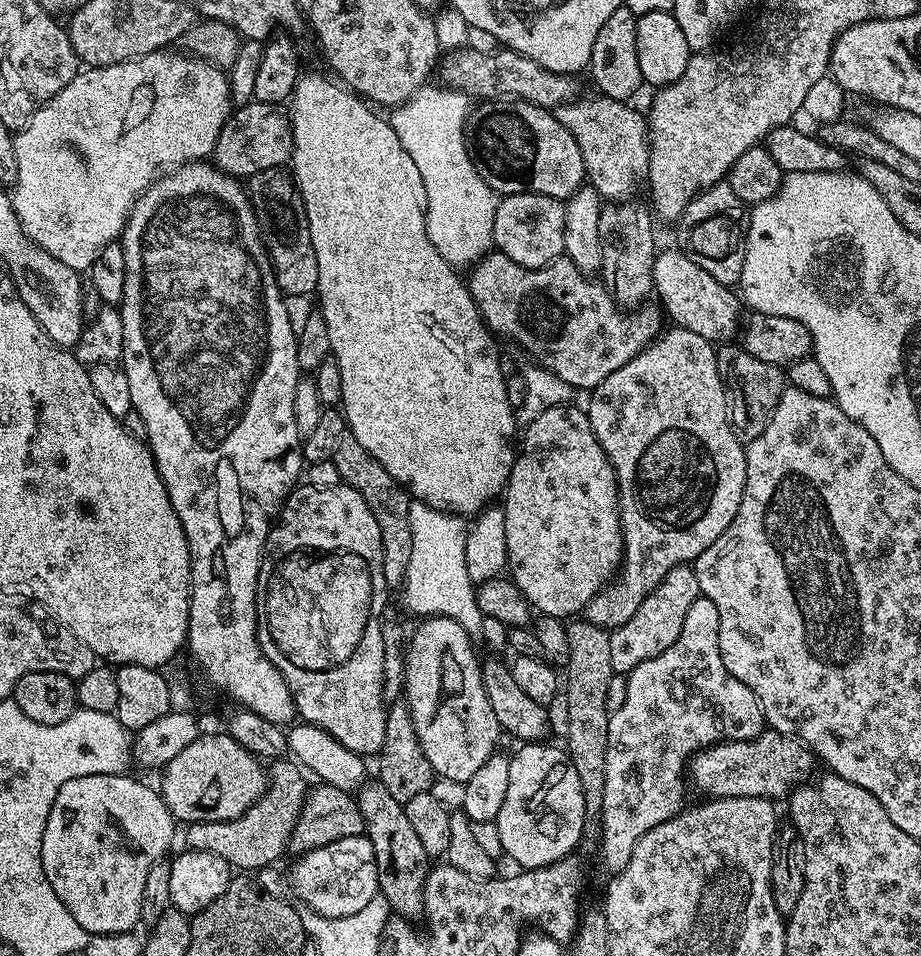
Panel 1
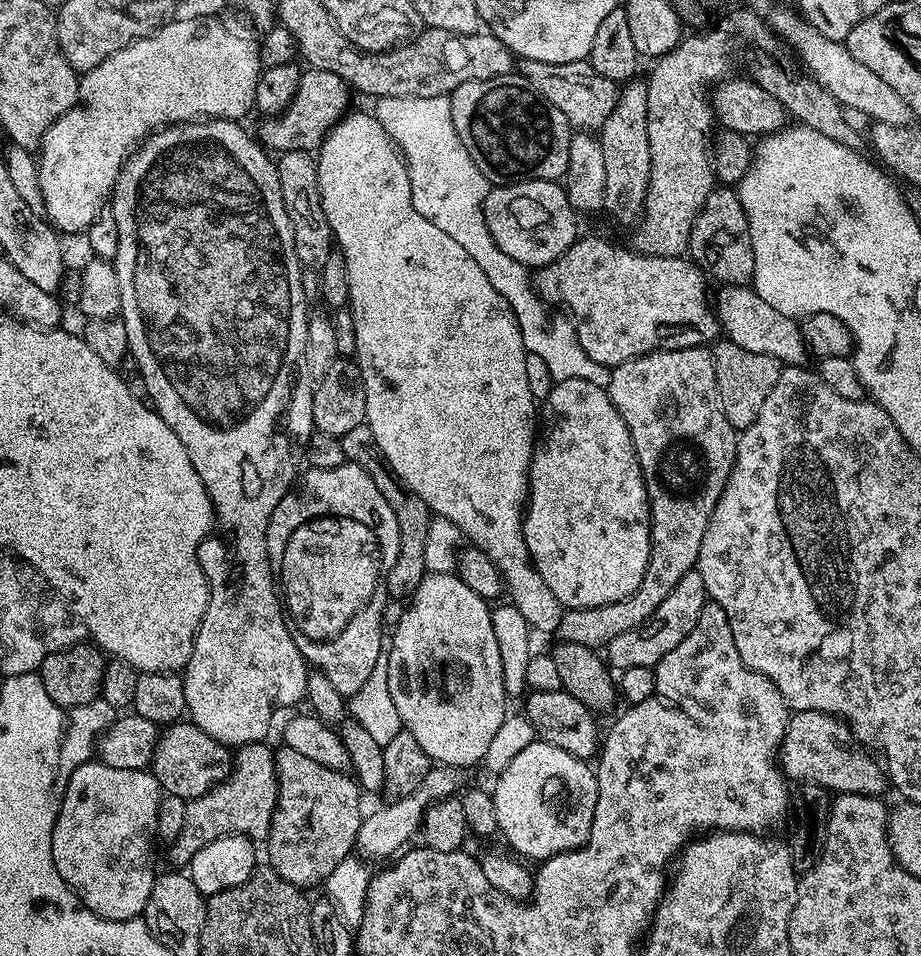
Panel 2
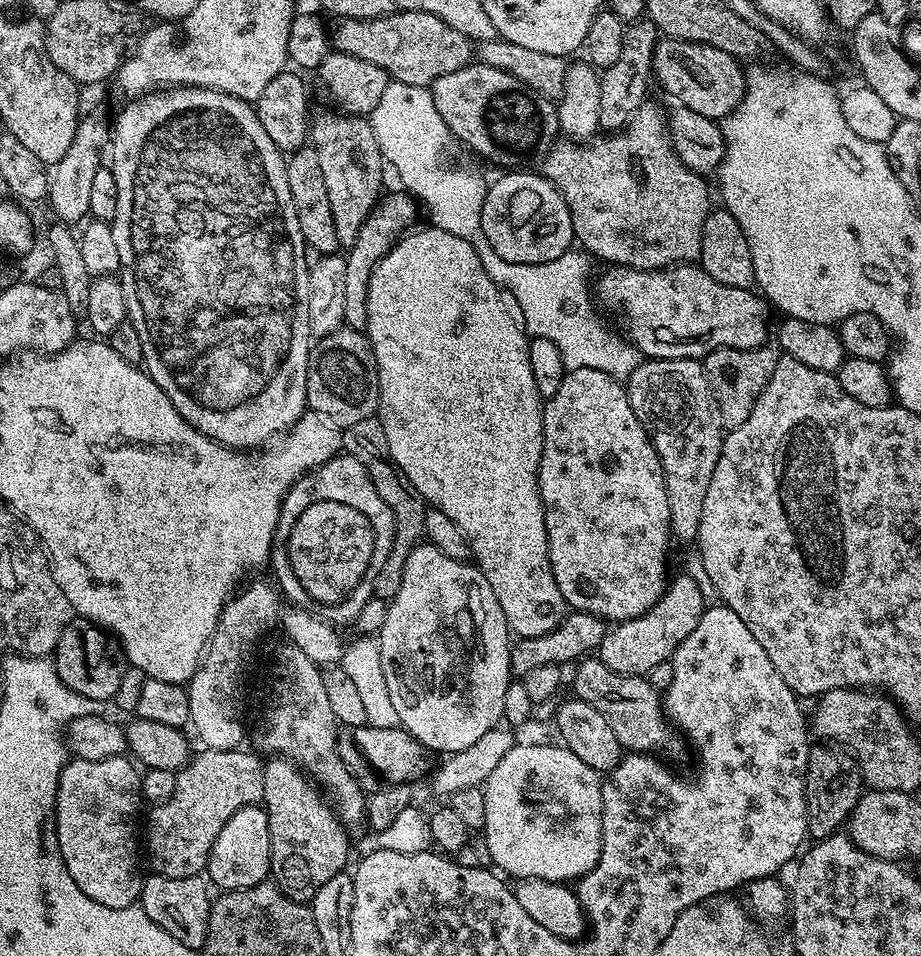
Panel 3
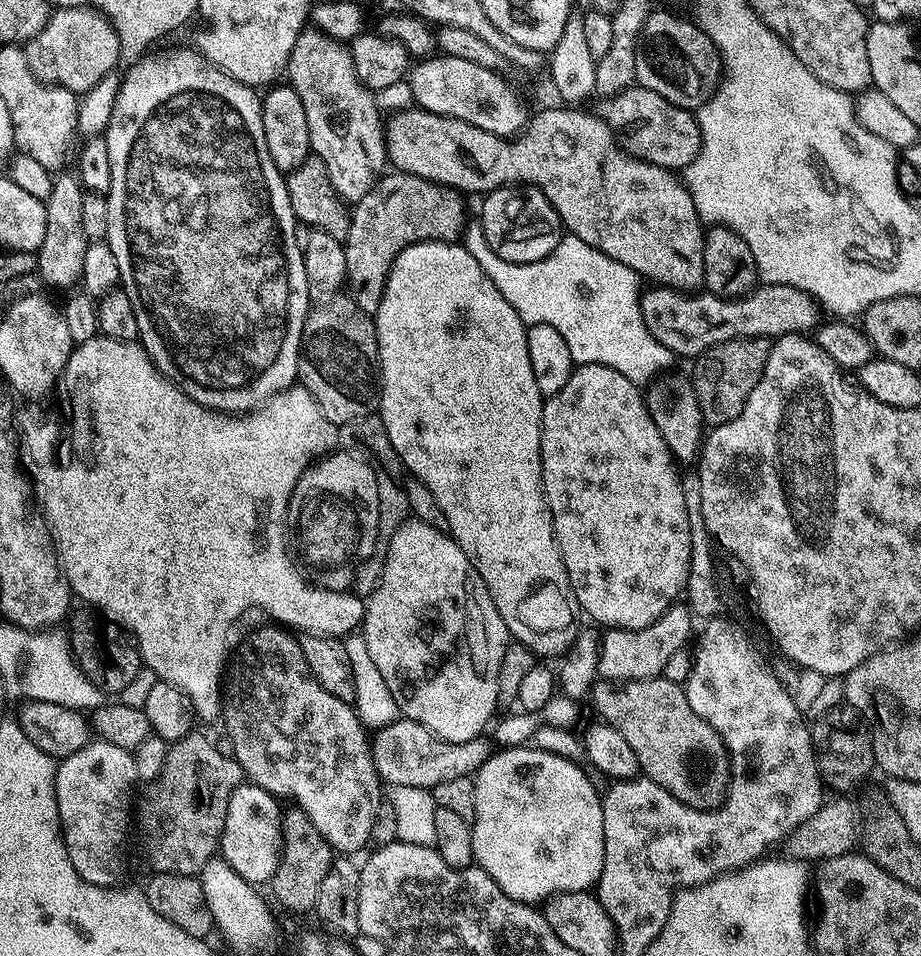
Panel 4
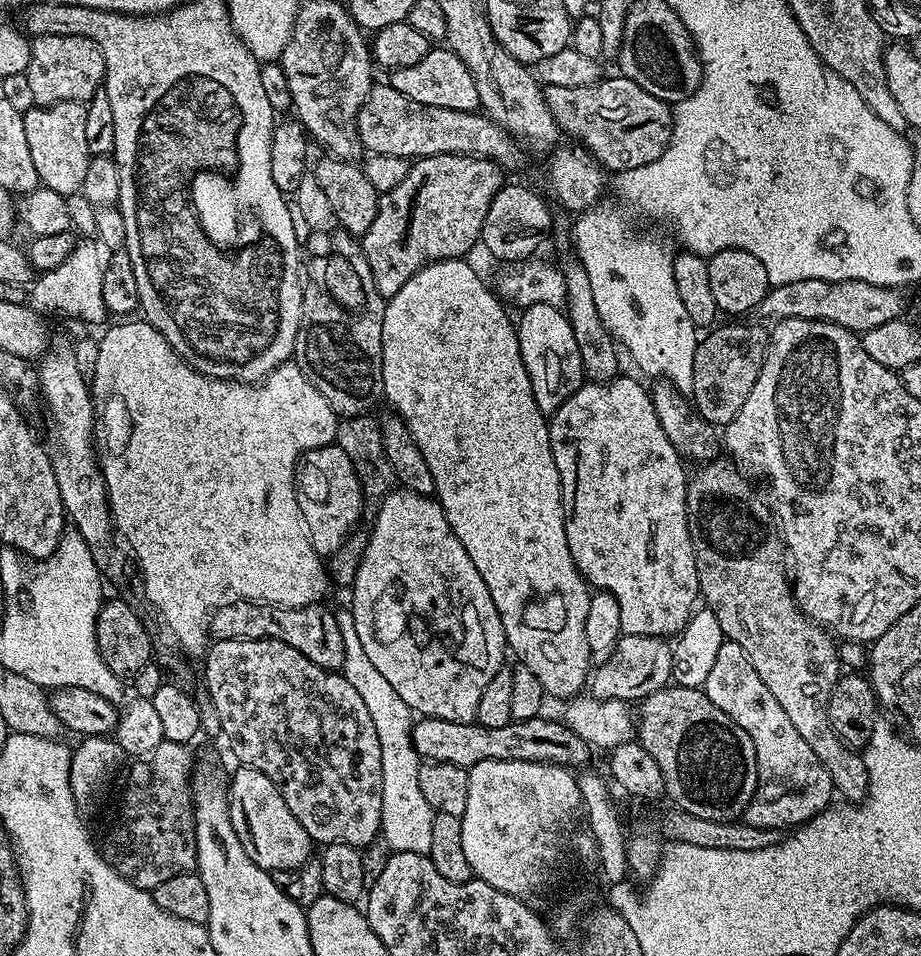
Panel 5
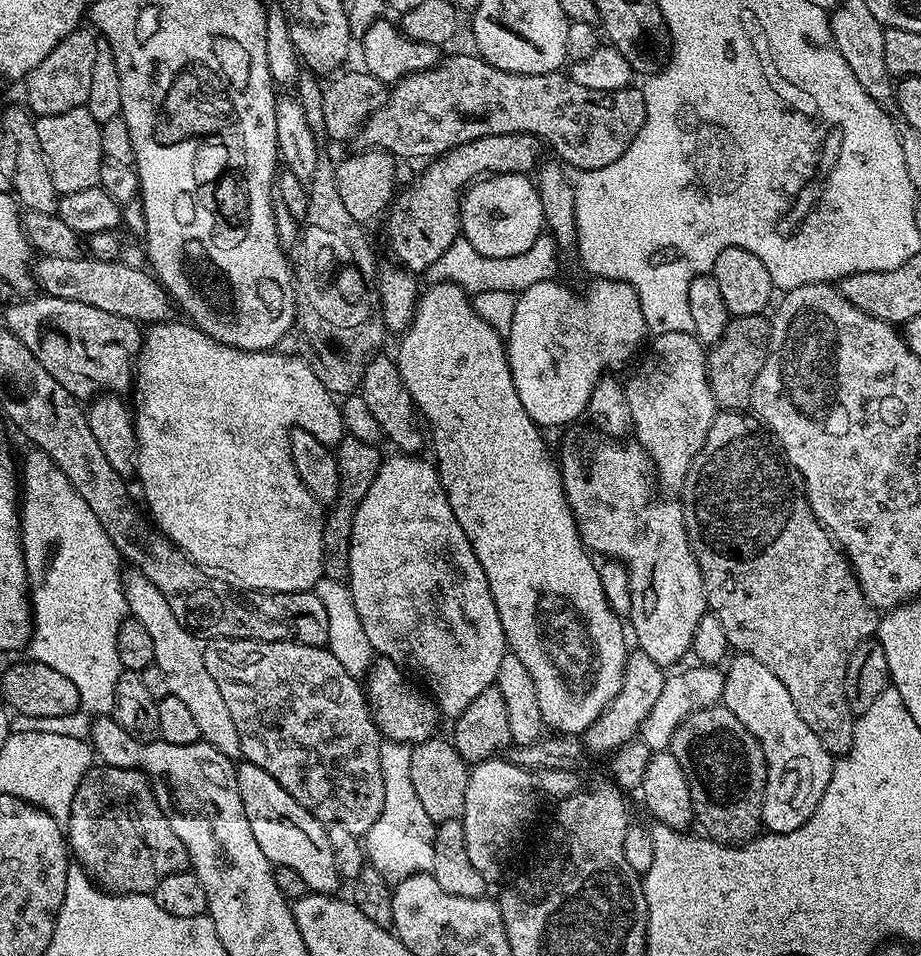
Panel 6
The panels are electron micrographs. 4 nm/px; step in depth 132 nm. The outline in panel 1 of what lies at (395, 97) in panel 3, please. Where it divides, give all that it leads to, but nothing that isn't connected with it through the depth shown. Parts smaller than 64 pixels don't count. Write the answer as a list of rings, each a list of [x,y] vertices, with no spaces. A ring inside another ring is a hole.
[[[424,85],[406,103],[391,109],[390,123],[406,154],[414,158],[418,174],[422,174],[428,203],[424,221],[434,250],[448,264],[471,266],[493,247],[498,196],[478,174],[466,139],[471,99],[462,90],[438,86]]]

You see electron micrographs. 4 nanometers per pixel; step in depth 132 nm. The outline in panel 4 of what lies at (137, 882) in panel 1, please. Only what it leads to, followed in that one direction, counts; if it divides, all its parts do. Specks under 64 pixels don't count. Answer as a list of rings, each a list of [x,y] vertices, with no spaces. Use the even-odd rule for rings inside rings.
[[[99,738],[89,739],[82,750],[57,763],[56,805],[60,831],[70,866],[74,866],[86,882],[107,888],[119,881],[116,879],[124,868],[124,843],[134,816],[132,787],[137,784],[133,753]]]

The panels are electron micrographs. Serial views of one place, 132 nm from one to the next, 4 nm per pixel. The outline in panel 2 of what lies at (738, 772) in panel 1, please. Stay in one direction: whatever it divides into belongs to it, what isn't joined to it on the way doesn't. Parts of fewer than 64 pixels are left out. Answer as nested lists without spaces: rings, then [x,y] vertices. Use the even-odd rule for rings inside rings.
[[[798,712],[789,719],[787,728],[784,729],[784,739],[780,745],[778,753],[779,763],[782,771],[789,781],[800,780],[805,785],[817,784],[828,790],[832,794],[862,794],[863,796],[879,797],[880,791],[886,788],[886,772],[881,761],[875,755],[871,756],[871,751],[863,747],[854,747],[854,740],[851,735],[832,736],[832,728],[828,725],[829,717],[823,712]]]

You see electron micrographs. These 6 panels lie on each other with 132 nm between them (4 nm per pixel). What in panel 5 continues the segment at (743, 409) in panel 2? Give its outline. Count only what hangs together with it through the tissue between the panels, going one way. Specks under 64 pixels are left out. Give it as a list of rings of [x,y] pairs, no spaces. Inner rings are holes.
[[[744,322],[721,323],[699,341],[694,354],[694,378],[690,400],[702,419],[713,426],[723,426],[731,422],[742,410],[768,353],[769,329],[760,324],[740,324]]]

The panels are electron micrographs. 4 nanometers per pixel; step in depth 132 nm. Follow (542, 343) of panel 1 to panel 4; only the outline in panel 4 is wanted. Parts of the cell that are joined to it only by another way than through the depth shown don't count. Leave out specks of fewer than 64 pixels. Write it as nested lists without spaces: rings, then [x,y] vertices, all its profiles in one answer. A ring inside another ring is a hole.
[[[761,283],[738,300],[724,300],[707,290],[689,294],[663,286],[652,286],[649,289],[642,298],[644,321],[656,340],[662,342],[662,346],[666,346],[666,350],[670,350],[676,358],[695,358],[706,349],[731,340],[808,334],[822,323],[822,308],[816,297],[794,286]]]

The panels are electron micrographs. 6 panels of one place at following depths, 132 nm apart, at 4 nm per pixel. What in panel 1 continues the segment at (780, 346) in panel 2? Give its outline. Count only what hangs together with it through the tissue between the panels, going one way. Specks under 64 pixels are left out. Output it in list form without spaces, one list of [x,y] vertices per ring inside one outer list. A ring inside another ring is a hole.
[[[661,251],[657,255],[652,267],[652,286],[655,295],[660,295],[659,303],[667,319],[669,316],[675,327],[694,330],[694,334],[702,334],[702,338],[713,342],[727,341],[735,337],[732,336],[735,332],[737,335],[742,324],[741,297],[729,285],[718,282],[718,278],[706,274],[702,266],[690,262],[690,258],[686,258],[684,252]]]

